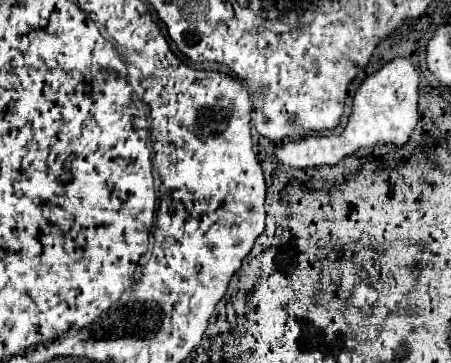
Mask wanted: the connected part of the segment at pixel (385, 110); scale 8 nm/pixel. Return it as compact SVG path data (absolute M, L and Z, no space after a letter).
M395 58L387 62L381 70L369 74L357 88L353 98L353 112L347 120L345 130L339 136L307 136L299 142L289 142L279 148L277 160L293 168L313 168L321 164L337 164L341 158L351 156L359 148L373 148L377 144L393 144L401 148L407 144L415 124L417 124L417 86L419 74L411 60Z

